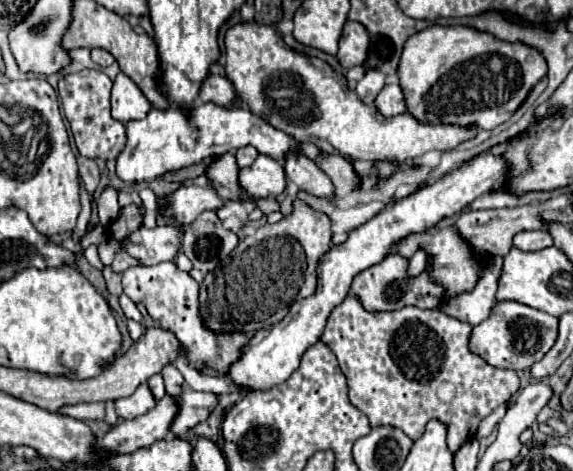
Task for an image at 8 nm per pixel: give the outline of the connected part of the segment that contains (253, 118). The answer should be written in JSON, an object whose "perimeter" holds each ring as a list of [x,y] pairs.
{"perimeter":[[[203,103],[195,107],[195,125],[199,125],[199,133],[195,133],[195,129],[191,129],[191,125],[187,125],[187,121],[183,121],[175,109],[151,109],[145,119],[129,121],[125,125],[127,143],[115,165],[117,177],[131,183],[151,183],[167,171],[177,171],[199,163],[205,157],[223,155],[247,145],[253,145],[259,153],[269,155],[275,161],[285,161],[289,153],[303,153],[301,145],[291,135],[275,129],[249,109],[219,109],[219,105]]]}

